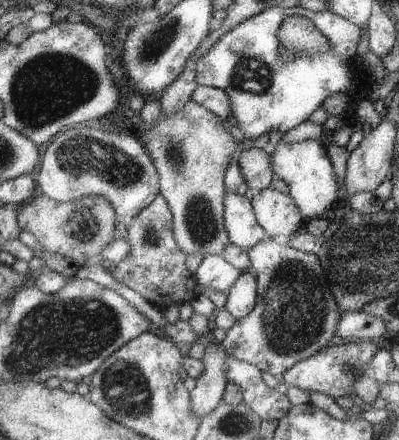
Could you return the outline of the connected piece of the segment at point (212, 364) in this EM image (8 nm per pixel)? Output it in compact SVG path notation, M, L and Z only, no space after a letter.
M215 337L204 347L202 360L205 362L205 369L203 375L197 379L197 387L190 391L195 417L199 417L201 422L224 401L230 380L230 374L227 373L227 357L229 355L223 343Z

